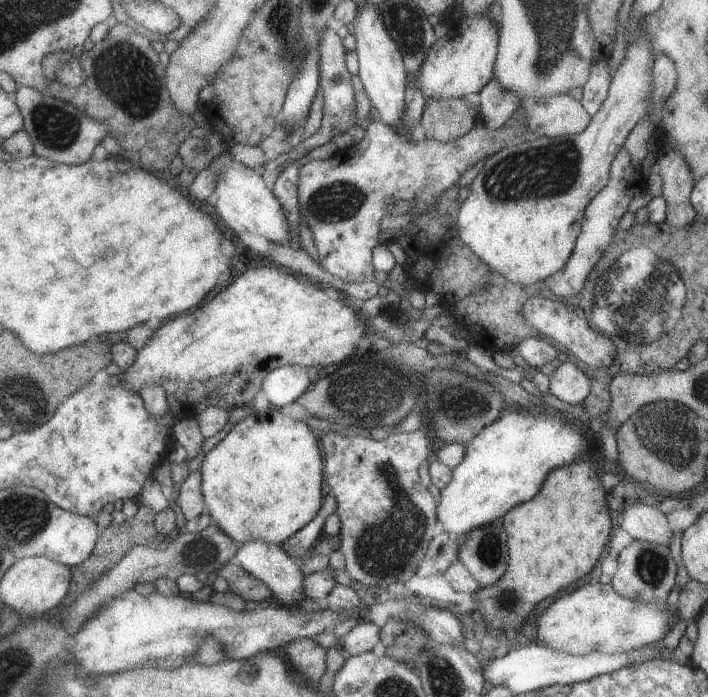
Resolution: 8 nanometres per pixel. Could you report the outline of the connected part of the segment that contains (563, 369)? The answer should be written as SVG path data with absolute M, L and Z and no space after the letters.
M561 363L549 375L548 392L557 400L567 404L577 404L589 396L589 378L575 364Z

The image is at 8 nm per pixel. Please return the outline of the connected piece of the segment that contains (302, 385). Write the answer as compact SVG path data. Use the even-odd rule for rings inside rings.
M285 365L269 371L261 381L261 390L272 408L280 409L311 386L313 373L303 366Z

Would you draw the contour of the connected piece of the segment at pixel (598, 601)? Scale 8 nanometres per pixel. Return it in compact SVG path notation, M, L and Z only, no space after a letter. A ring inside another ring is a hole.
M589 583L581 588L577 588L570 594L563 594L556 598L555 602L549 606L537 617L535 624L535 643L546 646L551 650L563 652L563 654L583 656L589 652L602 652L605 654L615 654L627 652L629 649L642 647L643 645L653 645L657 640L661 640L672 628L675 614L666 607L666 604L657 604L657 602L633 602L628 598L623 598L617 594L610 583Z

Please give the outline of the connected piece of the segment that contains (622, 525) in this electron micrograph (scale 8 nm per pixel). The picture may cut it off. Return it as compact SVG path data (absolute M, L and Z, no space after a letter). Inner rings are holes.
M641 503L625 504L625 506L625 510L615 522L615 528L624 530L633 539L669 546L673 531L665 514L653 506Z

